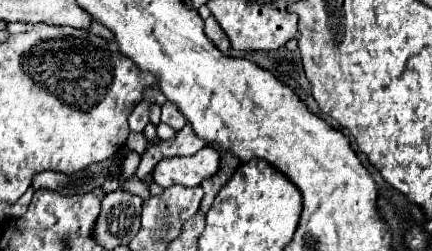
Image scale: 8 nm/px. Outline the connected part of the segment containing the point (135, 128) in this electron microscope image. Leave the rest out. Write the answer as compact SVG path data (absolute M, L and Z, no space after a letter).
M142 99L142 103L134 109L134 113L130 115L130 119L128 119L128 123L130 123L130 131L132 133L142 133L144 131L144 127L148 125L148 105L150 105L150 101L148 99Z

